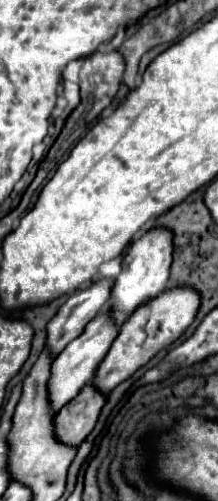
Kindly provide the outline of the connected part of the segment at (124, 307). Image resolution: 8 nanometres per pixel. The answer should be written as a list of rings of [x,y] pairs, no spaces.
[[[160,227],[146,231],[144,235],[140,235],[130,243],[130,251],[122,261],[122,271],[116,277],[112,287],[110,305],[112,305],[112,315],[116,317],[116,325],[122,325],[136,307],[148,301],[148,297],[152,299],[156,297],[156,293],[160,295],[166,289],[166,283],[170,277],[170,265],[172,265],[172,251],[174,251],[172,233]]]

